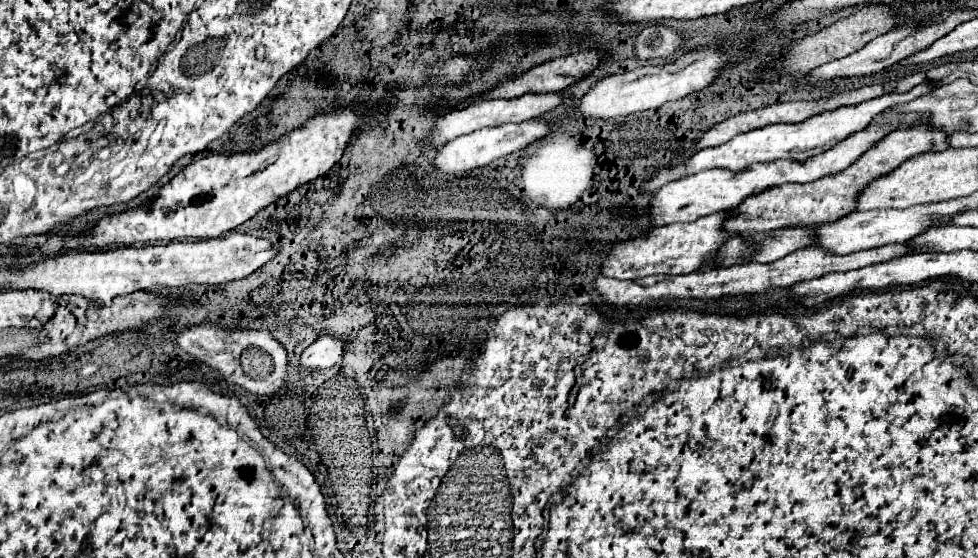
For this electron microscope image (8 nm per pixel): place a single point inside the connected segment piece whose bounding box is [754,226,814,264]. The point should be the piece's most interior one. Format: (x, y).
(790, 240)

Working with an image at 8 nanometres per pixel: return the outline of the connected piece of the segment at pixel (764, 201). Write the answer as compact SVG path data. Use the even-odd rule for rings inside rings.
M910 128L910 130L896 130L886 134L882 140L874 142L854 164L850 164L846 170L824 176L816 182L808 184L780 184L766 188L762 192L750 194L748 198L742 200L740 206L728 210L728 218L722 224L726 232L768 232L768 230L778 230L784 226L794 226L794 224L818 224L818 222L834 222L850 212L856 210L854 200L858 196L858 190L866 186L866 182L888 174L896 166L902 164L902 160L912 158L914 154L922 152L938 152L946 150L946 132L940 130L926 130L926 128Z

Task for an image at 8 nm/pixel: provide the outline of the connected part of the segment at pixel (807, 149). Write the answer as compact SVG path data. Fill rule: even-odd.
M918 84L910 92L904 92L904 94L890 92L890 94L884 94L880 98L856 104L856 106L842 106L840 110L832 110L828 114L812 116L812 118L808 118L806 122L800 122L800 124L774 124L774 126L766 126L762 130L752 130L750 134L740 134L738 138L732 138L730 142L726 142L726 146L714 146L714 148L700 150L692 158L688 158L686 162L680 162L680 164L674 164L674 166L658 170L658 174L650 176L642 184L640 192L654 192L654 190L662 188L664 184L668 184L672 180L682 180L686 176L698 174L700 170L724 168L724 170L736 170L738 172L738 170L746 170L750 164L770 162L770 160L778 160L778 158L792 158L792 160L800 160L802 162L802 160L806 160L810 156L816 156L816 154L820 154L820 152L836 146L848 134L866 128L872 122L872 118L878 116L880 112L884 112L886 108L902 104L902 102L910 102L910 100L914 100L914 98L930 92L930 90L932 90L932 86Z

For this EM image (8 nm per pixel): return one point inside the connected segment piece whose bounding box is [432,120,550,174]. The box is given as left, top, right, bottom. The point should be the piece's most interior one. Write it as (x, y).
(469, 152)

